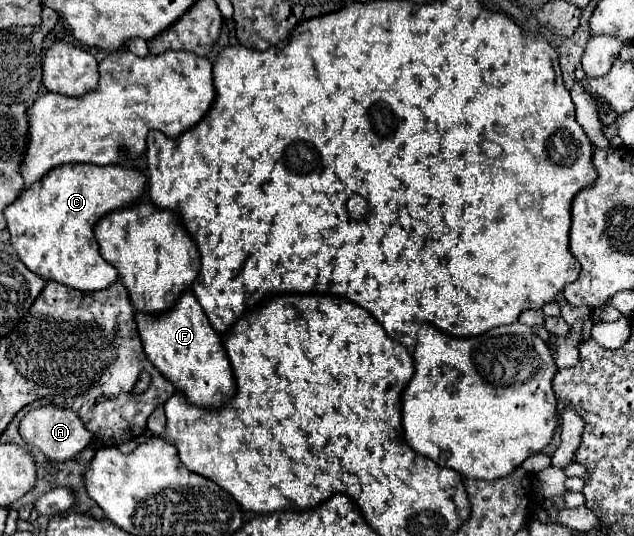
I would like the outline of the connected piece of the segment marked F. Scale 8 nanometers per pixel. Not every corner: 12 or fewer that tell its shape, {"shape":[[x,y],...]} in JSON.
{"shape":[[192,293],[136,323],[152,365],[194,407],[216,411],[236,381]]}

